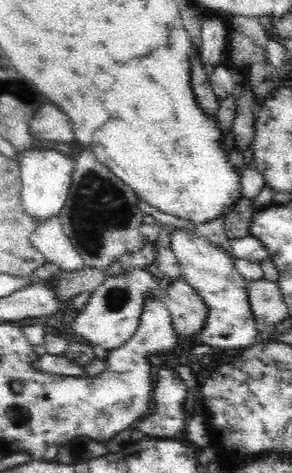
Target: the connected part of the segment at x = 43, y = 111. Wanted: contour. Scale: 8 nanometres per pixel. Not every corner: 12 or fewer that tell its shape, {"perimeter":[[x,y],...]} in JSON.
{"perimeter":[[53,101],[40,105],[29,124],[33,139],[75,140],[73,124]]}

